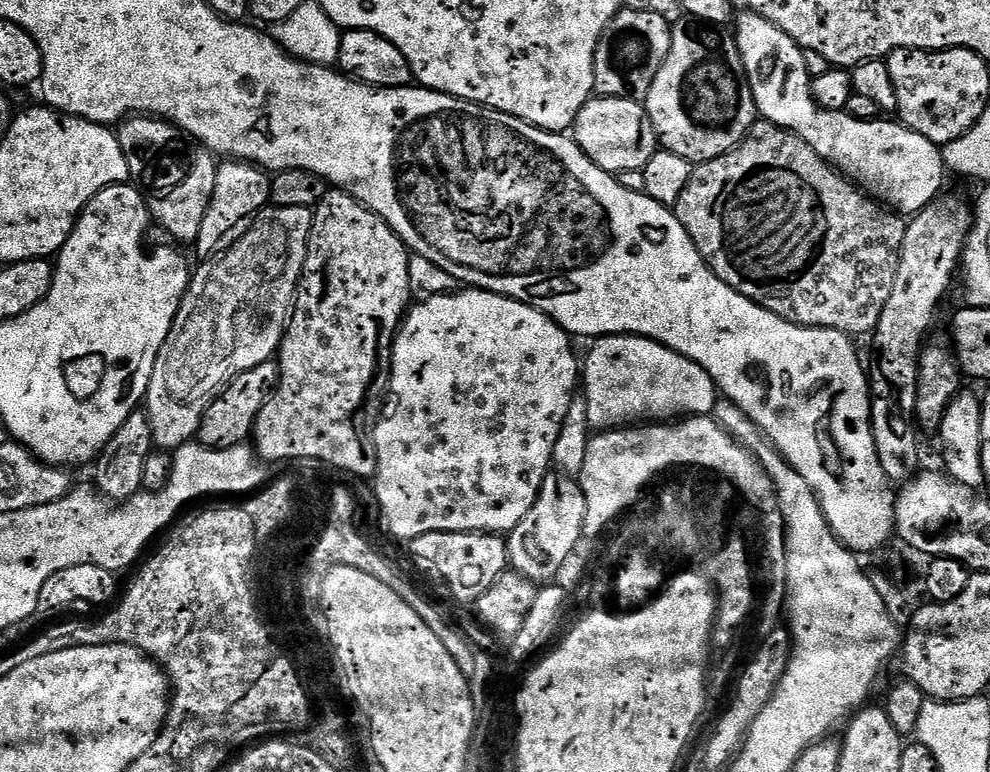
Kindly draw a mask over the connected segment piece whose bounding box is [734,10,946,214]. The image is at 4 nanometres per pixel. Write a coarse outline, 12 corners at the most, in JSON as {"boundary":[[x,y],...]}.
{"boundary":[[744,10],[757,113],[897,213],[941,195],[941,145],[819,107],[799,48]]}

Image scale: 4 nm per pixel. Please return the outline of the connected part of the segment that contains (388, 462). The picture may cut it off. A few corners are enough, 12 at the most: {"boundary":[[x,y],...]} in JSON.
{"boundary":[[468,286],[409,307],[376,424],[390,535],[509,534],[573,337]]}

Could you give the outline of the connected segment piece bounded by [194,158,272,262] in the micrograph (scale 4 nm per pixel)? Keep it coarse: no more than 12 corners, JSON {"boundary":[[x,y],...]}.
{"boundary":[[235,158],[217,163],[214,198],[194,241],[197,261],[220,251],[269,207],[272,176]]}

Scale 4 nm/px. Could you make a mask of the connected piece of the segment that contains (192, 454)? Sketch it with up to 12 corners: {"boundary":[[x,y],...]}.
{"boundary":[[248,446],[175,449],[160,512],[199,496],[255,493],[265,465]]}

